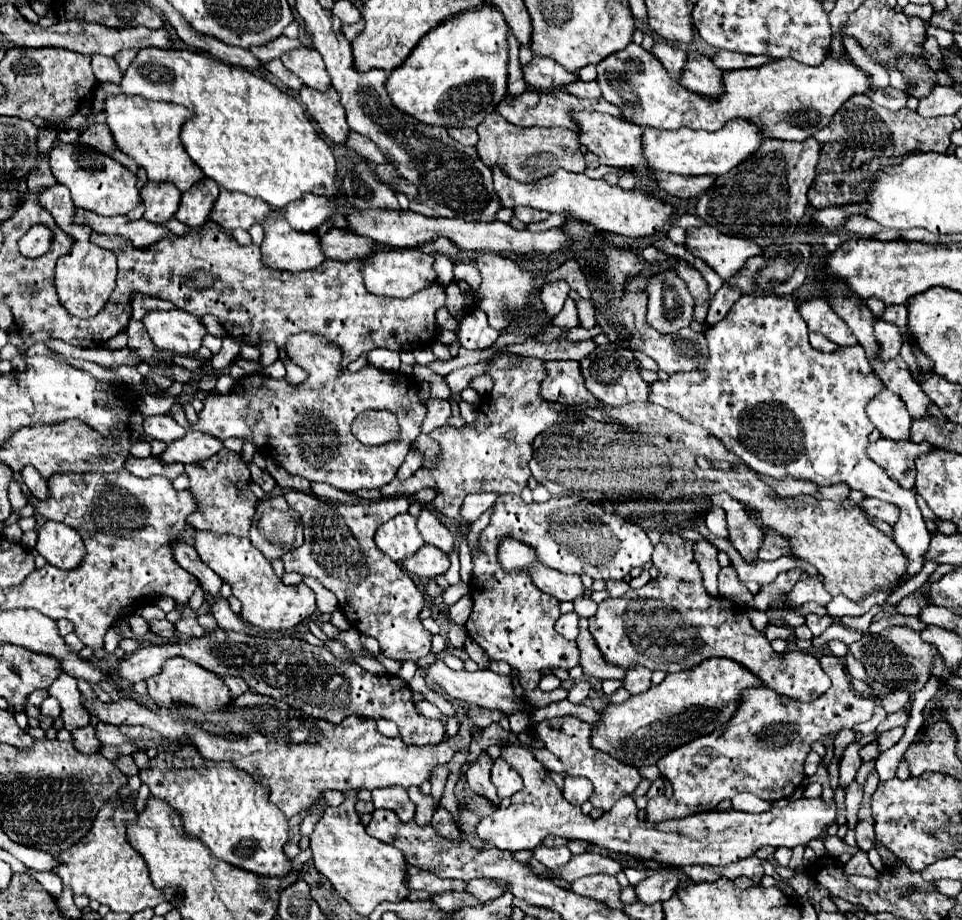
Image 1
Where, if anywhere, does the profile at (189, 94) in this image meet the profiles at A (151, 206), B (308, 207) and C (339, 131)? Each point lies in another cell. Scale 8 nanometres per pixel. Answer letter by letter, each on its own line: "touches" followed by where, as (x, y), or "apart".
A: apart
B: touches (309, 195)
C: touches (313, 120)

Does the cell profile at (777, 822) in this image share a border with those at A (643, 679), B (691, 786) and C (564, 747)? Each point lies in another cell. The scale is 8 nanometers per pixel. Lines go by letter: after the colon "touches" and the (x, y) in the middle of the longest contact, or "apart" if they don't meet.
A: apart
B: touches (680, 817)
C: touches (616, 801)

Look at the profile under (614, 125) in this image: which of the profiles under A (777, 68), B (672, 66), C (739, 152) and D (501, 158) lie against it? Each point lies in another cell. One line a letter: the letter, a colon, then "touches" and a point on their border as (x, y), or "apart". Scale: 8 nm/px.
A: touches (631, 122)
B: apart
C: touches (642, 153)
D: touches (578, 138)

